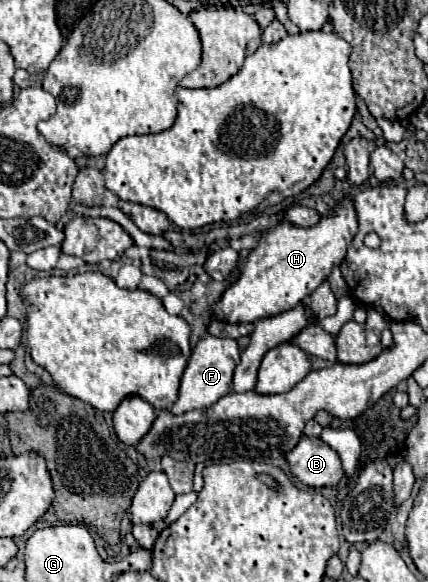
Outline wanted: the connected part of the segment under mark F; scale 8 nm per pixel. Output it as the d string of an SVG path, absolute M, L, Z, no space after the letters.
M210 334L206 338L200 338L192 350L192 356L190 356L188 366L182 376L178 400L170 408L170 412L174 416L180 416L180 414L186 414L192 410L204 410L204 408L216 404L220 398L228 396L232 392L232 376L234 376L234 368L236 368L238 360L240 360L238 340L234 340L230 336L218 338L218 336L210 336Z

